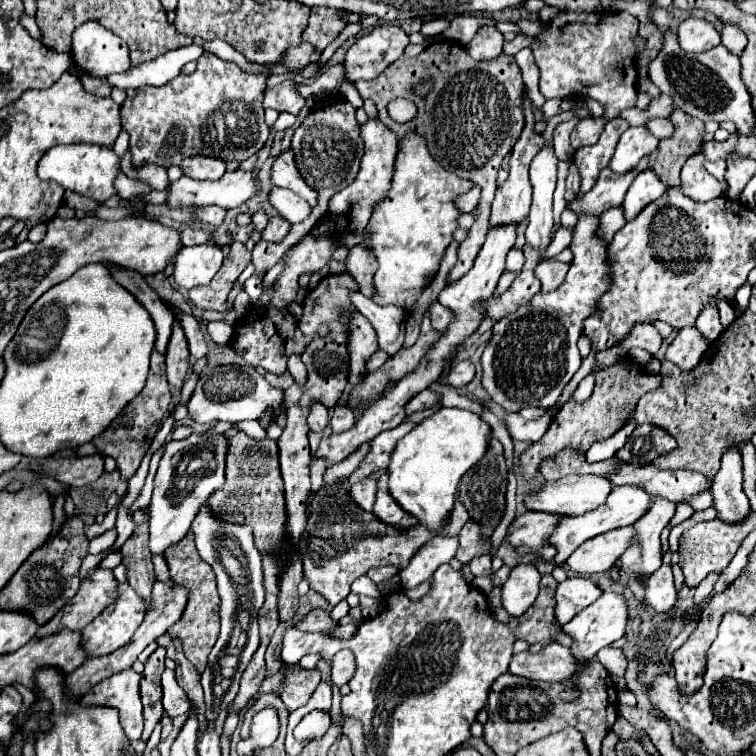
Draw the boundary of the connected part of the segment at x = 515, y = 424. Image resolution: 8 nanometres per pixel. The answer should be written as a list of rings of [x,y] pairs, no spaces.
[[[542,413],[538,419],[530,419],[530,421],[522,419],[520,415],[508,415],[506,417],[506,427],[510,427],[510,437],[512,439],[534,443],[546,433],[550,421],[552,421],[550,413]]]

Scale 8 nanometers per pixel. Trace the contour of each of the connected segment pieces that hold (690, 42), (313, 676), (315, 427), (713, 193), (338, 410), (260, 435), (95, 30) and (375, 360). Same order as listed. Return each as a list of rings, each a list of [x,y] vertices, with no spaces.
[[[688,17],[678,27],[680,47],[690,53],[702,53],[720,45],[720,31],[706,19]]]
[[[294,665],[294,671],[290,671],[288,679],[280,689],[280,699],[284,701],[288,711],[296,711],[298,707],[308,703],[318,685],[320,685],[320,671],[316,669],[306,671]]]
[[[310,405],[310,413],[308,413],[308,427],[312,431],[322,431],[328,425],[328,409],[324,405]]]
[[[696,153],[682,167],[682,191],[694,201],[710,201],[724,193],[722,183],[706,171],[704,161],[706,157]]]
[[[336,405],[332,409],[332,419],[330,419],[330,427],[332,427],[332,433],[342,433],[346,429],[350,429],[350,425],[354,425],[354,413],[344,407],[344,405]]]
[[[242,421],[236,427],[240,427],[246,435],[250,435],[254,439],[266,439],[266,431],[260,427],[258,421]]]
[[[86,21],[72,33],[72,61],[84,73],[108,77],[132,67],[128,45],[98,21]]]
[[[378,349],[368,361],[366,361],[366,371],[376,371],[380,365],[384,365],[384,361],[388,359],[388,353],[382,353],[382,349]]]

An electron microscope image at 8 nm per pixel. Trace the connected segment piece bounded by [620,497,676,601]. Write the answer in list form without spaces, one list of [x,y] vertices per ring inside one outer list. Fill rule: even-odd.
[[[654,497],[654,503],[648,509],[648,513],[634,523],[636,527],[634,545],[620,559],[624,565],[624,579],[640,601],[644,601],[644,591],[640,583],[636,583],[636,579],[640,575],[650,575],[662,565],[660,533],[666,527],[666,523],[674,517],[674,513],[676,505],[672,501]]]

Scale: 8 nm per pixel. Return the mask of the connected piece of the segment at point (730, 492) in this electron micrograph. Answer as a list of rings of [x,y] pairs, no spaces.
[[[728,447],[722,455],[718,473],[712,479],[712,499],[716,517],[726,523],[742,523],[750,515],[748,497],[742,491],[744,469],[738,447]]]

